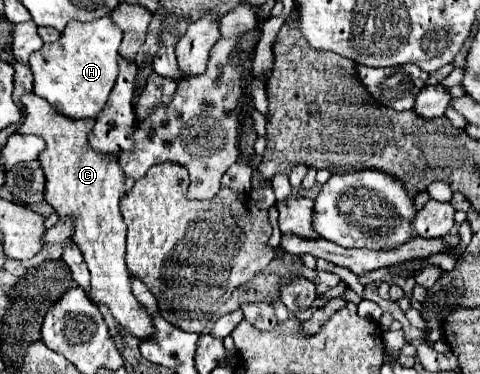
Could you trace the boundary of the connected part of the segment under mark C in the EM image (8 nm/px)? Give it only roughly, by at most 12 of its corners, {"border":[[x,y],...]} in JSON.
{"border":[[23,94],[17,134],[41,136],[45,200],[75,218],[91,300],[145,340],[131,294],[125,176],[95,152],[93,118]]}

